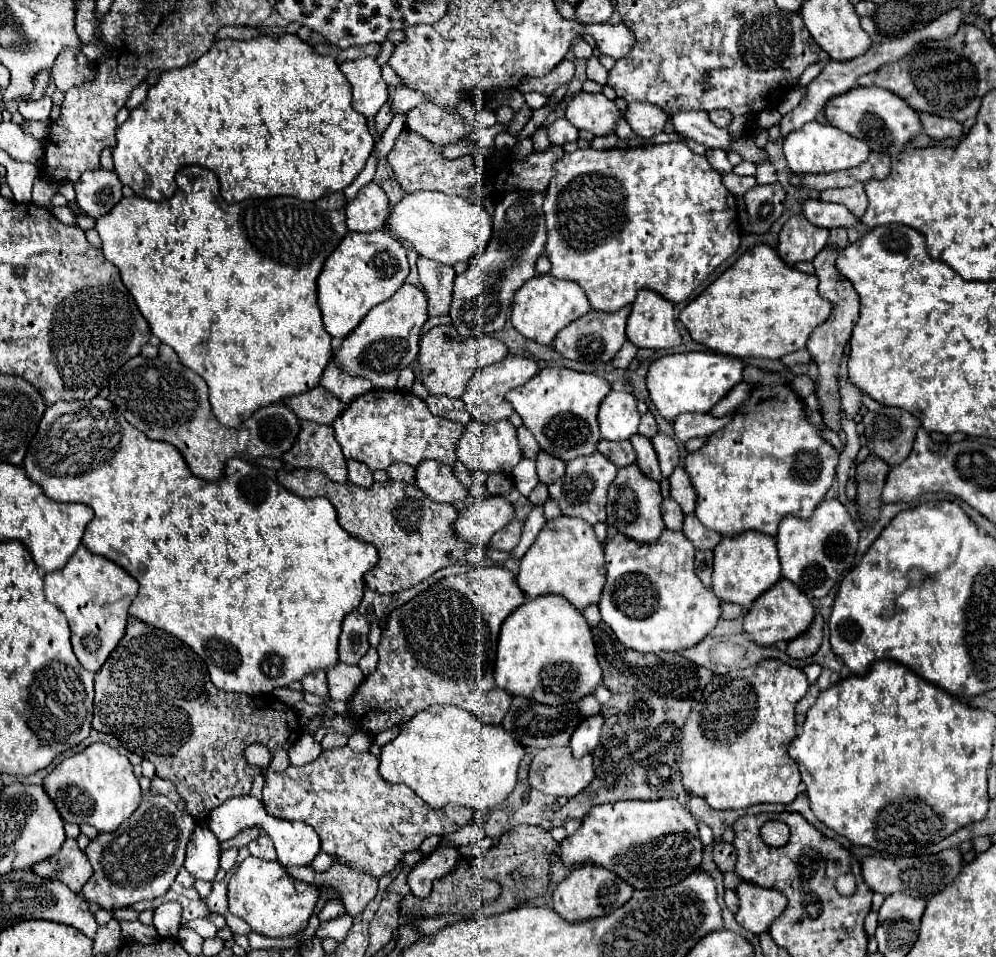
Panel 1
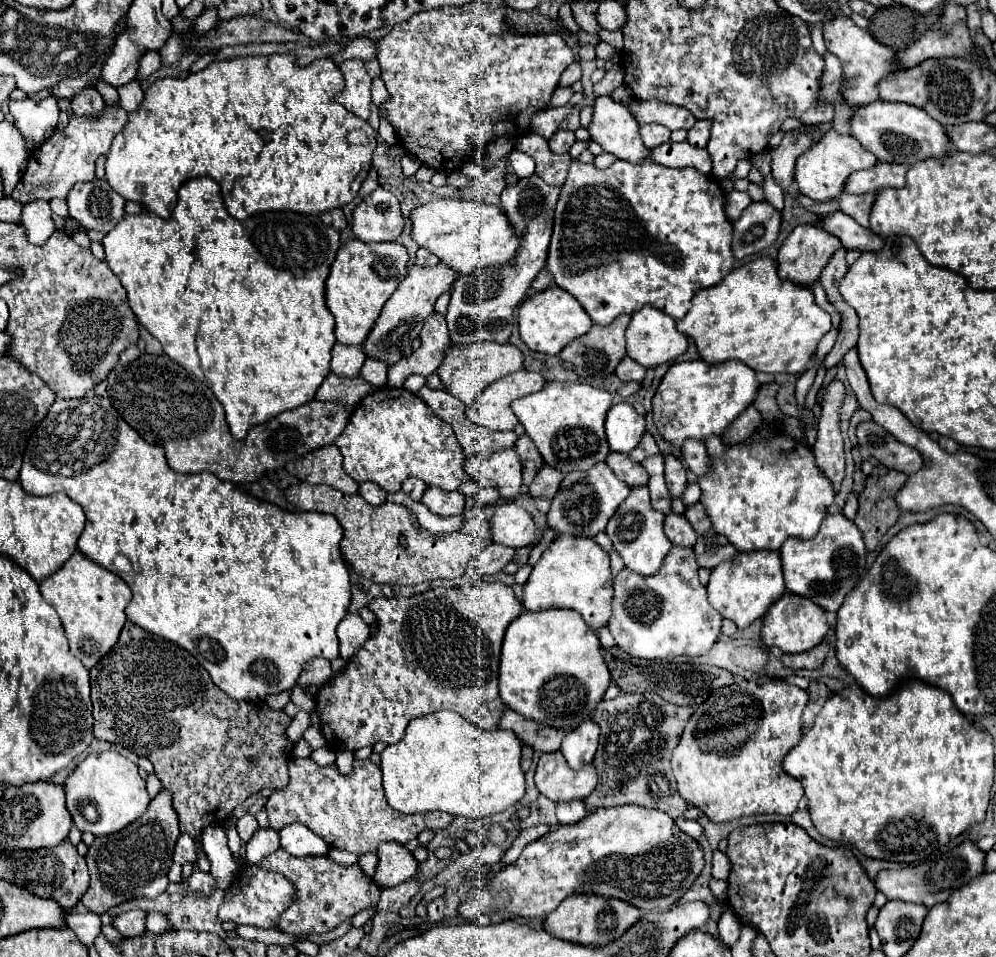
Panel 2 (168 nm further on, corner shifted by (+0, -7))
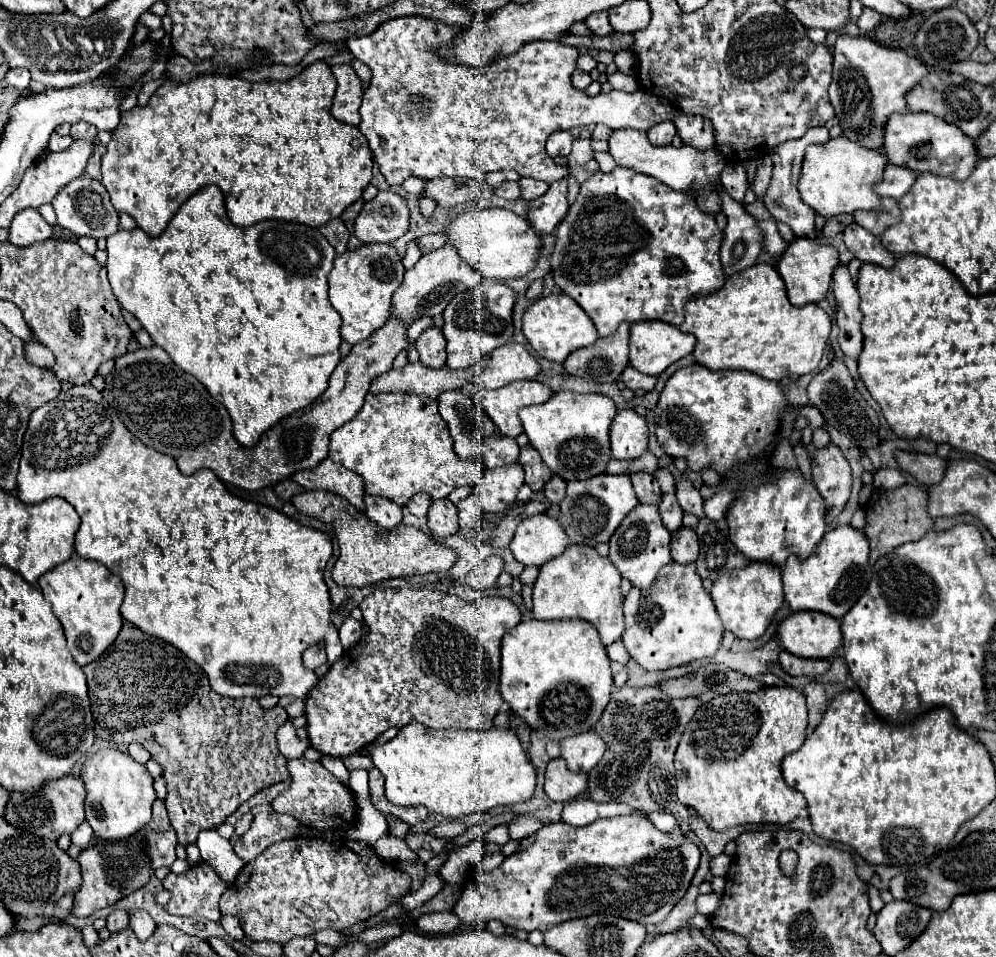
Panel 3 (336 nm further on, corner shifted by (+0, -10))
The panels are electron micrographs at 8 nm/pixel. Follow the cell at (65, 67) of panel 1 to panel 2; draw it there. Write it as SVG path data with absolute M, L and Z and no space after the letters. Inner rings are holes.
M85 88L83 92L79 92L73 98L71 108L73 108L73 114L77 114L79 118L97 118L97 116L103 114L105 102L103 102L99 92L95 92L91 88Z

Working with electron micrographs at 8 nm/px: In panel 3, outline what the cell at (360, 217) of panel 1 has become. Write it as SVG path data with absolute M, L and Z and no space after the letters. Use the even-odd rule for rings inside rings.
M379 191L375 199L367 201L355 219L355 235L361 243L391 243L403 237L409 229L409 209L401 195L393 191Z

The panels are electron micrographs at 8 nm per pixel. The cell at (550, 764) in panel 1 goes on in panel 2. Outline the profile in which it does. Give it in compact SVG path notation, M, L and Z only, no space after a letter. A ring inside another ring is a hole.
M561 752L543 754L535 772L537 790L553 802L571 802L587 798L597 786L597 772L593 764L581 770L571 770Z

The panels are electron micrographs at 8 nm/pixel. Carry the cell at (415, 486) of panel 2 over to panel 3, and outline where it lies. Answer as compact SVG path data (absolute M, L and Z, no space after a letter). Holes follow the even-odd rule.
M419 491L419 493L415 493L415 495L409 499L409 503L407 503L405 507L407 507L409 513L413 513L415 517L425 517L429 505L431 505L431 497L429 497L427 493Z

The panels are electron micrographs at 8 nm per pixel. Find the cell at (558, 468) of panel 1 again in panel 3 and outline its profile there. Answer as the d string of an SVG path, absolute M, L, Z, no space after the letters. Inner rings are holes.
M553 475L545 487L543 487L543 495L549 503L559 503L563 497L565 497L565 481L559 477L559 475Z

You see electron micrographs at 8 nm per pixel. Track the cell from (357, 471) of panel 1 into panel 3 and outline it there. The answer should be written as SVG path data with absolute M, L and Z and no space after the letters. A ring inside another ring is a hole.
M365 495L365 515L383 529L393 529L401 523L401 507L377 495Z

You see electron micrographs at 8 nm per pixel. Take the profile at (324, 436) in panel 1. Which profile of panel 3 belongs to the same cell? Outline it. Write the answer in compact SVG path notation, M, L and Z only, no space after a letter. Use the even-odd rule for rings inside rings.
M329 457L323 459L313 469L297 471L293 475L293 481L297 481L305 489L325 489L325 491L337 493L337 495L345 497L351 505L355 505L359 511L365 509L365 505L363 505L363 495L365 495L363 479L357 473L343 469L343 465L335 465Z

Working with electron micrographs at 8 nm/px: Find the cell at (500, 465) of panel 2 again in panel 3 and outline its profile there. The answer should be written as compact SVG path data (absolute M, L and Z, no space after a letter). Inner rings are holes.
M519 463L487 469L475 483L479 505L485 513L503 513L515 503L515 495L523 485L523 467Z

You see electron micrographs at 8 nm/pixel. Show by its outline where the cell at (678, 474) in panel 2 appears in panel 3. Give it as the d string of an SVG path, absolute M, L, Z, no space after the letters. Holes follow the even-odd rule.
M681 475L675 481L675 495L677 495L677 501L683 507L683 511L693 513L697 517L705 515L703 513L703 497L699 495L699 489L695 489L695 485L685 475Z

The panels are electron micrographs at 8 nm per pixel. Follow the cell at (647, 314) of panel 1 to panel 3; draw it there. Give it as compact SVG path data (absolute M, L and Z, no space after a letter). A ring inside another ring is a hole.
M639 321L631 325L631 337L629 337L629 363L645 373L645 375L653 375L657 377L659 373L663 373L671 363L679 361L681 357L689 355L695 347L695 337L689 333L679 331L673 325L667 325L665 321Z

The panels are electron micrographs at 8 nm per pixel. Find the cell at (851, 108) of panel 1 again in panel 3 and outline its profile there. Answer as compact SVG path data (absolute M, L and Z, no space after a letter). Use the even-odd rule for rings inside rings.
M893 113L883 127L883 151L893 165L907 167L915 173L935 173L951 179L967 179L979 155L975 153L973 139L965 137L951 123L941 121L931 113Z

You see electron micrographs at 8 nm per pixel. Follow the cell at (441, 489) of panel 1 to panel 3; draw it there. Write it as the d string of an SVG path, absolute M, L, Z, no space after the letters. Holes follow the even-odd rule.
M435 499L427 513L429 529L437 537L447 537L457 533L459 529L459 515L457 507L449 499Z

